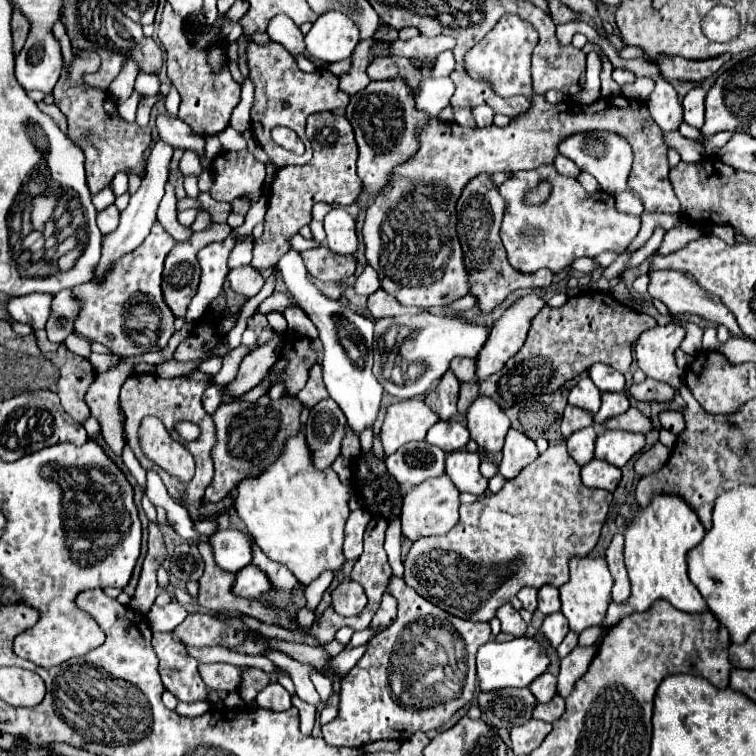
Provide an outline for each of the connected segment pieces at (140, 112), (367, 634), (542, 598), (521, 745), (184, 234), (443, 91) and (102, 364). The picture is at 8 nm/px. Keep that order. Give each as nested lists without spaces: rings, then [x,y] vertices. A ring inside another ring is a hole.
[[[147,97],[145,101],[141,101],[141,103],[139,103],[139,107],[137,107],[137,119],[135,119],[139,125],[147,125],[147,123],[149,123],[151,109],[153,109],[153,105],[155,105],[157,101],[159,101],[157,97],[151,97],[151,99]]]
[[[366,628],[362,631],[356,631],[352,636],[351,641],[347,643],[347,649],[366,644],[379,633],[380,632],[371,630],[369,628]]]
[[[543,585],[539,589],[539,611],[545,613],[545,615],[551,615],[551,613],[555,613],[559,609],[561,609],[559,589],[553,587],[553,585]]]
[[[529,719],[525,725],[511,729],[511,743],[515,755],[529,755],[533,749],[537,749],[543,739],[551,733],[551,725],[539,723],[535,719]]]
[[[167,183],[165,187],[165,195],[161,199],[161,205],[159,205],[159,211],[157,211],[157,221],[163,225],[163,229],[173,237],[173,239],[187,239],[191,237],[191,229],[181,225],[177,221],[177,197],[175,197],[175,189],[171,183]]]
[[[423,77],[419,83],[419,91],[415,95],[415,109],[425,113],[429,119],[437,119],[439,113],[449,107],[449,99],[453,95],[455,87],[449,77],[433,79],[433,77]]]
[[[93,353],[93,355],[89,357],[89,361],[91,361],[91,365],[93,365],[93,369],[95,369],[97,373],[109,371],[111,367],[119,365],[121,359],[125,359],[125,357],[117,357],[117,355],[97,355],[97,353]]]

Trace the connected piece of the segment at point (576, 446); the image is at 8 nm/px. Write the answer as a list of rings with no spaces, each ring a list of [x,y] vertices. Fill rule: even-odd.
[[[587,427],[581,431],[575,431],[567,437],[567,449],[569,455],[577,461],[577,465],[587,465],[593,459],[593,447],[595,447],[595,429]]]

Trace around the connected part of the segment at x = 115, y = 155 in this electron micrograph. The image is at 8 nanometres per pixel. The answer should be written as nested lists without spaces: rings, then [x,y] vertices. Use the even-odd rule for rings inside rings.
[[[79,51],[73,55],[73,61],[67,69],[63,69],[61,79],[55,87],[55,105],[65,113],[67,117],[67,137],[83,149],[93,149],[89,155],[87,151],[87,161],[85,161],[85,171],[87,171],[87,185],[93,195],[97,195],[101,189],[109,187],[113,177],[117,173],[135,173],[139,177],[145,177],[145,151],[151,147],[151,127],[139,127],[137,123],[127,123],[125,119],[119,117],[117,105],[113,99],[107,95],[105,89],[91,87],[83,81],[85,73],[95,73],[99,69],[99,55],[95,51]]]

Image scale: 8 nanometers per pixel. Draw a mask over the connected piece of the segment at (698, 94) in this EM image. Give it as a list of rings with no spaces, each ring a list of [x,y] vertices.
[[[693,87],[683,99],[683,119],[687,125],[701,129],[705,113],[705,89]]]

